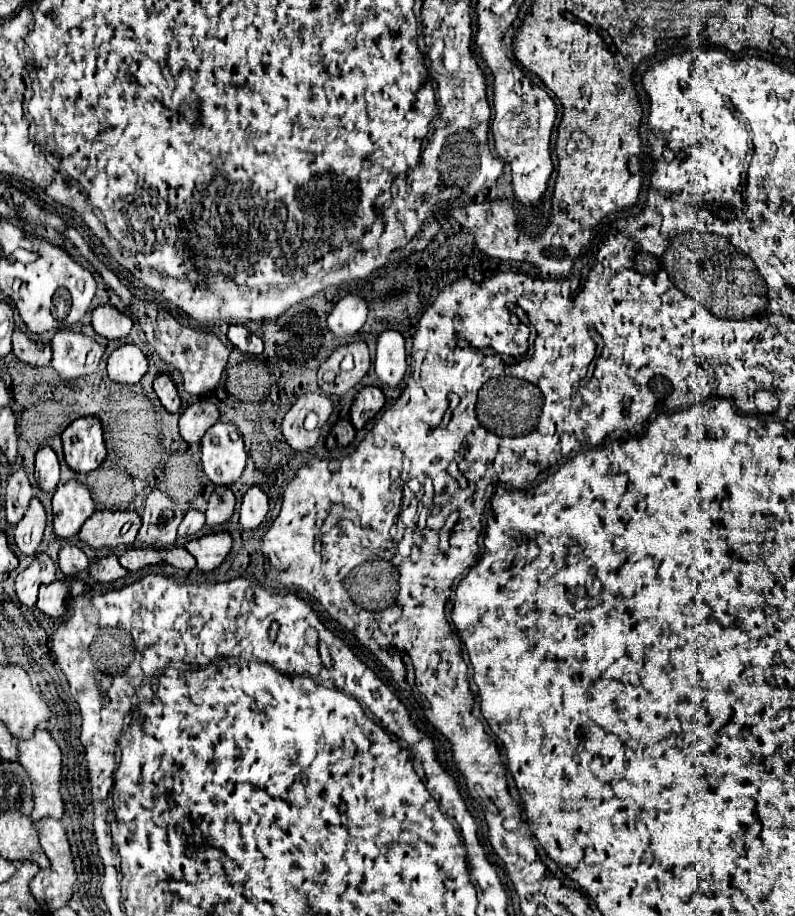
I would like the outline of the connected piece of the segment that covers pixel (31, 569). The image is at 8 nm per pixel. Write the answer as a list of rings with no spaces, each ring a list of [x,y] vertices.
[[[37,553],[33,563],[17,575],[15,589],[17,589],[19,601],[27,607],[35,607],[39,585],[53,583],[55,581],[55,571],[57,571],[57,567],[51,561],[51,557],[47,553]]]

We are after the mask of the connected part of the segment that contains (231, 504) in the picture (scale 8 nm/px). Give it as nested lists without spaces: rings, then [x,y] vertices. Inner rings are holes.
[[[215,487],[215,491],[207,501],[207,511],[205,511],[207,527],[215,527],[229,521],[229,517],[233,515],[233,509],[235,509],[235,495],[231,493],[231,489]]]

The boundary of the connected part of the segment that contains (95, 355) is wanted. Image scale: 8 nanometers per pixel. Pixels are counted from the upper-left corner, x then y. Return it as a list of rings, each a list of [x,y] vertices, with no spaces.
[[[71,329],[57,331],[51,339],[51,345],[51,367],[61,375],[61,379],[77,379],[91,375],[105,353],[105,347],[101,343]]]

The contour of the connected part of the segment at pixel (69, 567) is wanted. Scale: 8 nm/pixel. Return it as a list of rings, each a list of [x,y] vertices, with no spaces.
[[[65,545],[59,551],[59,567],[67,577],[75,577],[79,571],[87,569],[87,565],[89,565],[89,559],[79,547]]]

